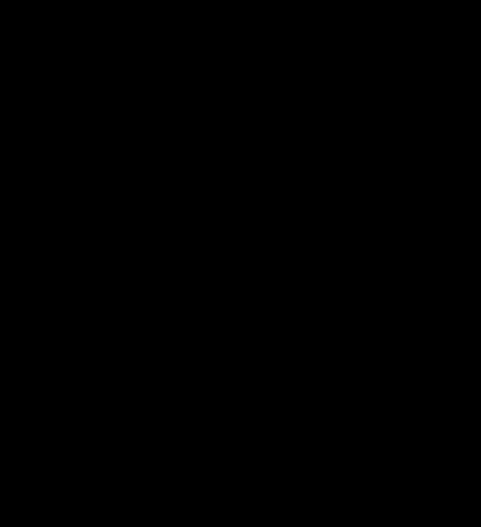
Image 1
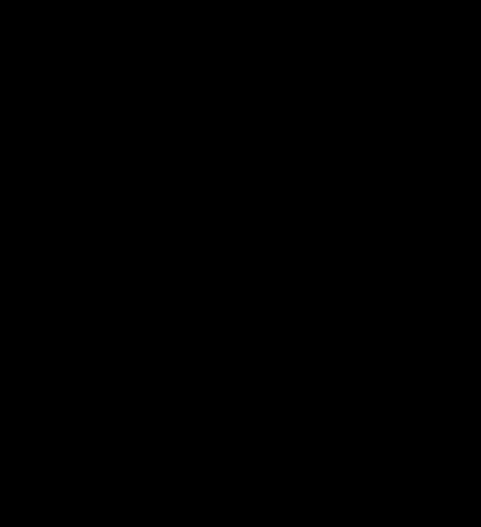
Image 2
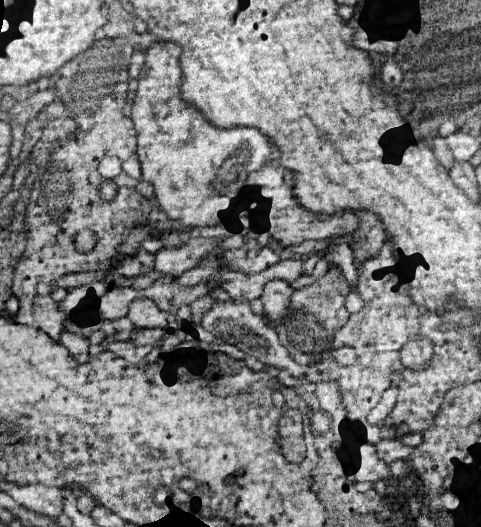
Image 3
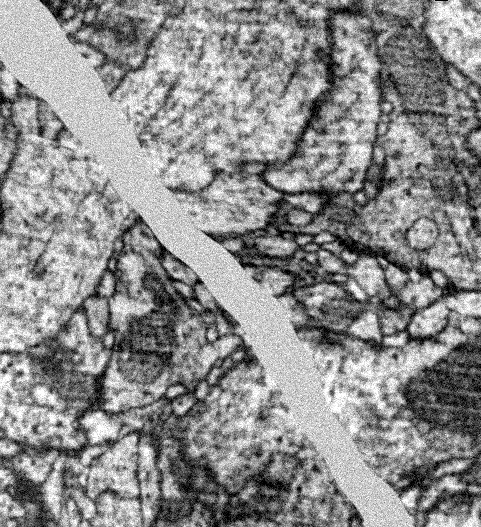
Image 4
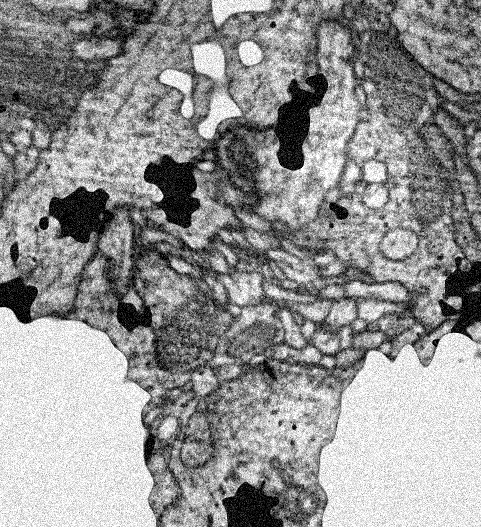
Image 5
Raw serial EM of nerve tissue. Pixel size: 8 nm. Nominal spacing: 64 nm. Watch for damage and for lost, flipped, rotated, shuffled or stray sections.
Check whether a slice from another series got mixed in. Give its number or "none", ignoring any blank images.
none

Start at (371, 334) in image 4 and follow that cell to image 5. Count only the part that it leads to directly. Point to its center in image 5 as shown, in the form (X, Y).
(368, 342)

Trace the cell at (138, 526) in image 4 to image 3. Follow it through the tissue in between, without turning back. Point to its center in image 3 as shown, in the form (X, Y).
(358, 523)

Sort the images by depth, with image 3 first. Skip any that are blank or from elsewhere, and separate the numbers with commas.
3, 5, 4

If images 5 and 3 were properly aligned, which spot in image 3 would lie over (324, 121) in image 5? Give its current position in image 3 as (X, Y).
(164, 126)

